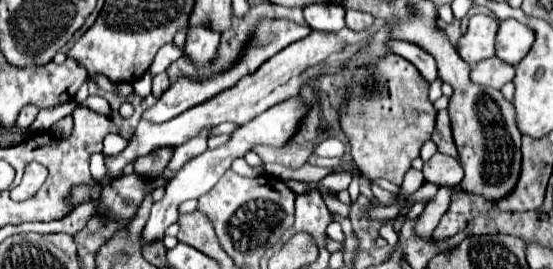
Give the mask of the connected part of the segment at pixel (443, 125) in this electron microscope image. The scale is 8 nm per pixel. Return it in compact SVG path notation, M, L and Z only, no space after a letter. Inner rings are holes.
M439 110L437 114L437 126L435 126L435 132L433 132L433 142L437 144L439 152L443 154L449 154L453 156L455 160L459 160L457 156L457 148L455 148L455 142L453 142L453 136L451 136L451 122L449 122L449 112L447 110Z

